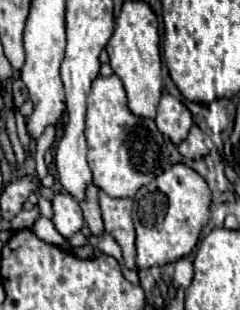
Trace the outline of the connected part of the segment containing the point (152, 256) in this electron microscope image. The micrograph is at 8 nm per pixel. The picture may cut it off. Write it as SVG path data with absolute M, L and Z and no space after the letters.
M177 163L149 185L141 187L133 203L133 223L137 229L137 269L167 265L187 257L197 245L201 229L209 221L211 191L205 179L191 167Z

